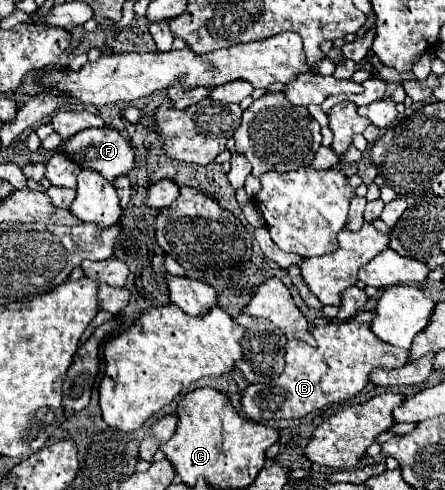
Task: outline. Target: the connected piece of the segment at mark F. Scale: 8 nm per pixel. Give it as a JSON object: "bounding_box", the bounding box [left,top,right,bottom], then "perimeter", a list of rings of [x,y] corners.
{"bounding_box":[62,127,134,181],"perimeter":[[[110,127],[84,129],[64,141],[62,151],[84,169],[96,169],[108,181],[126,175],[134,167],[134,149],[128,137]]]}

